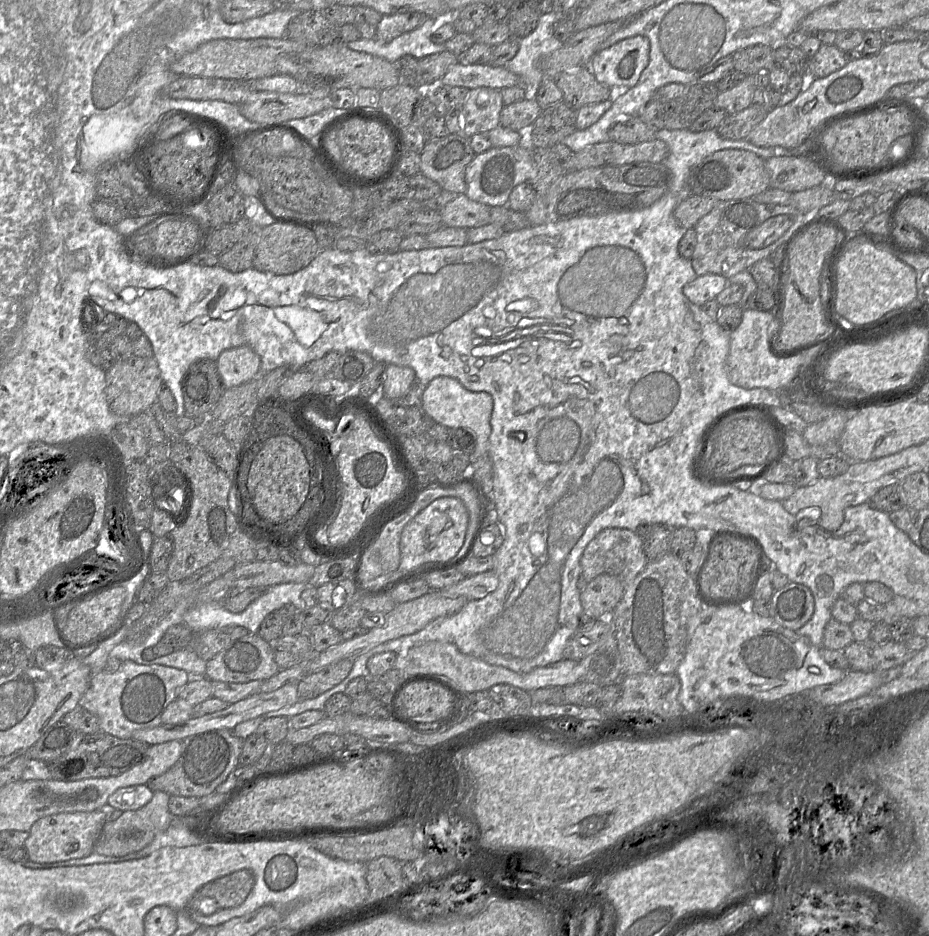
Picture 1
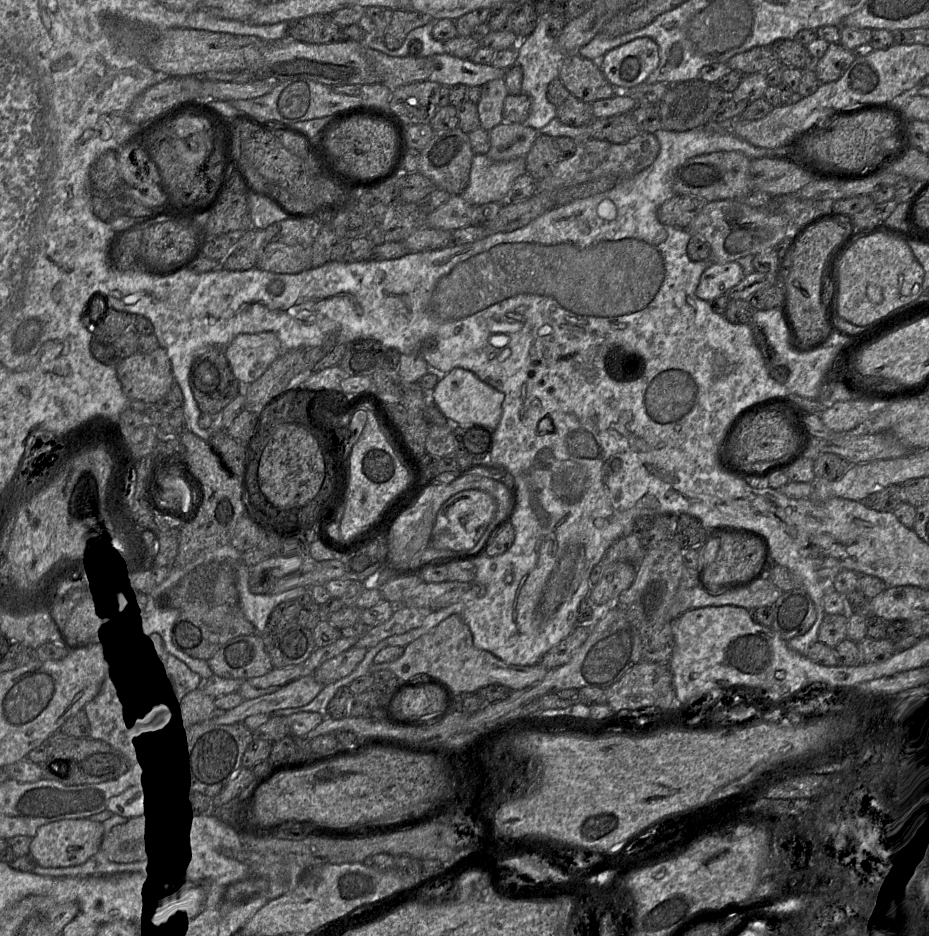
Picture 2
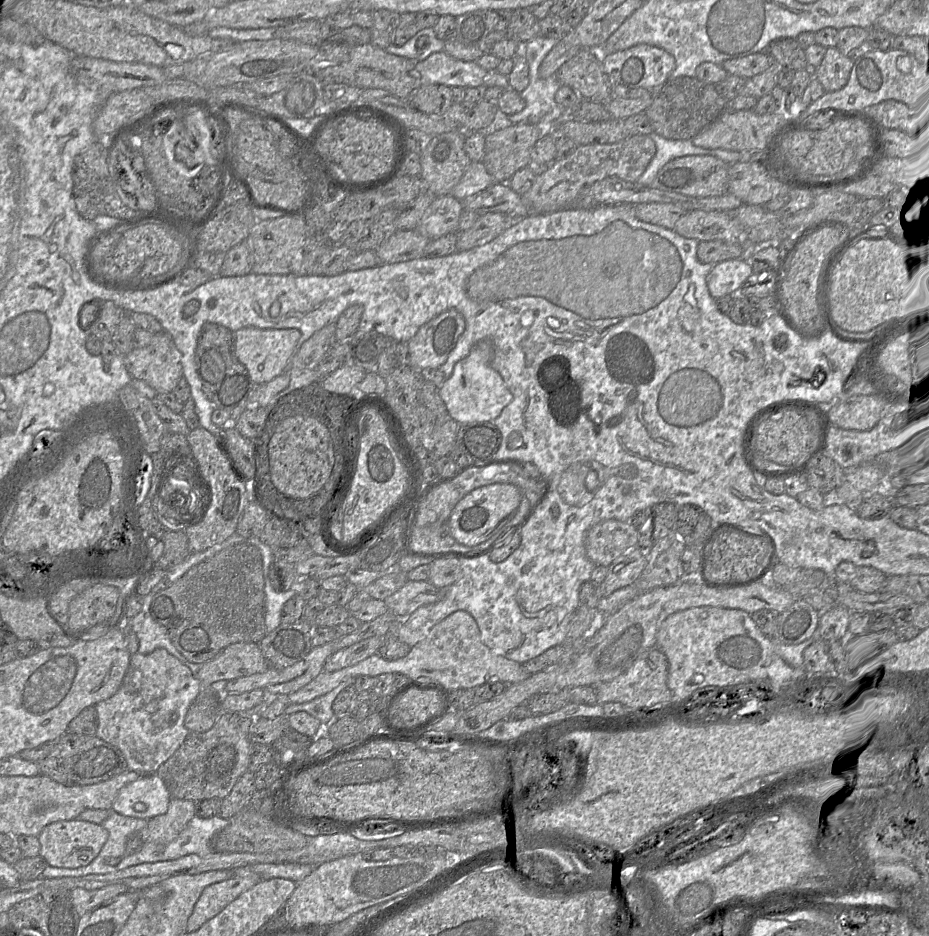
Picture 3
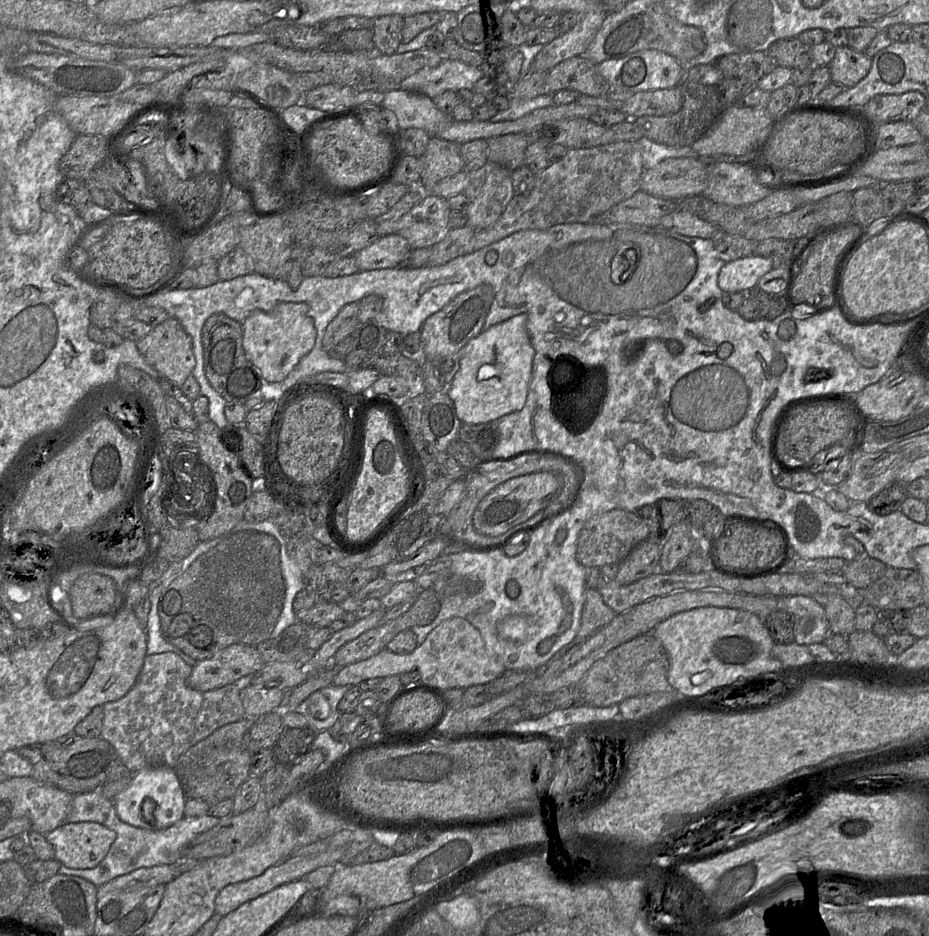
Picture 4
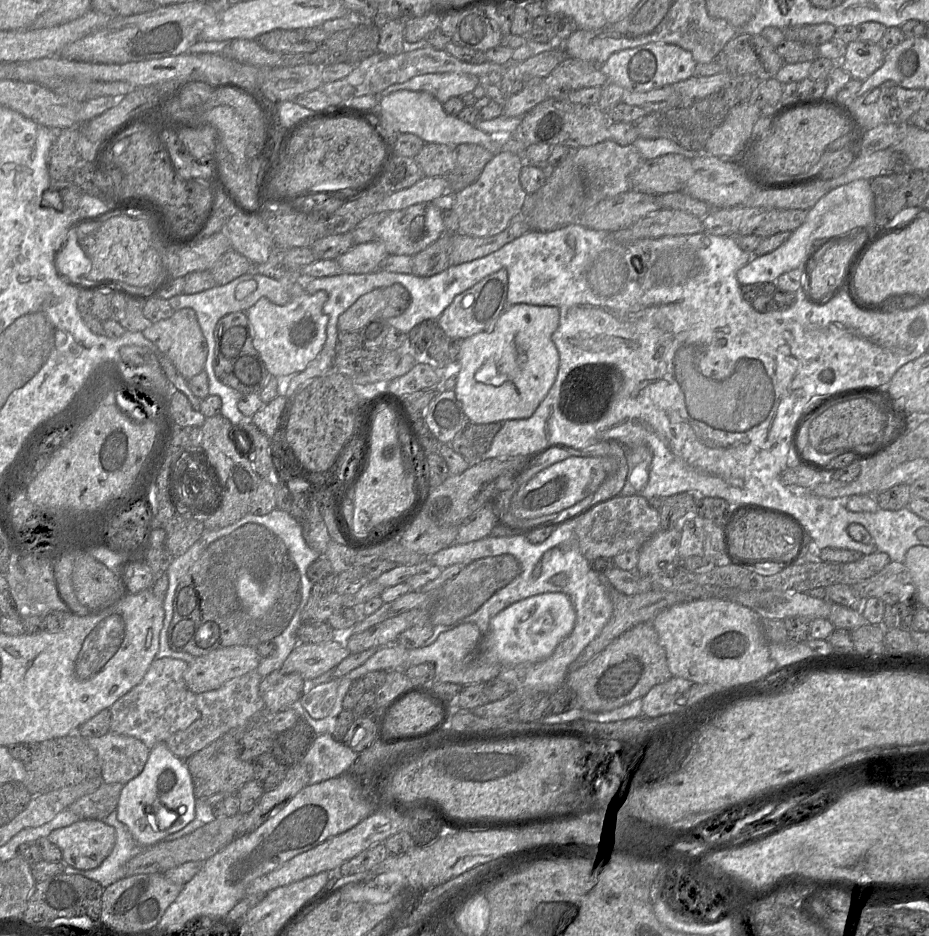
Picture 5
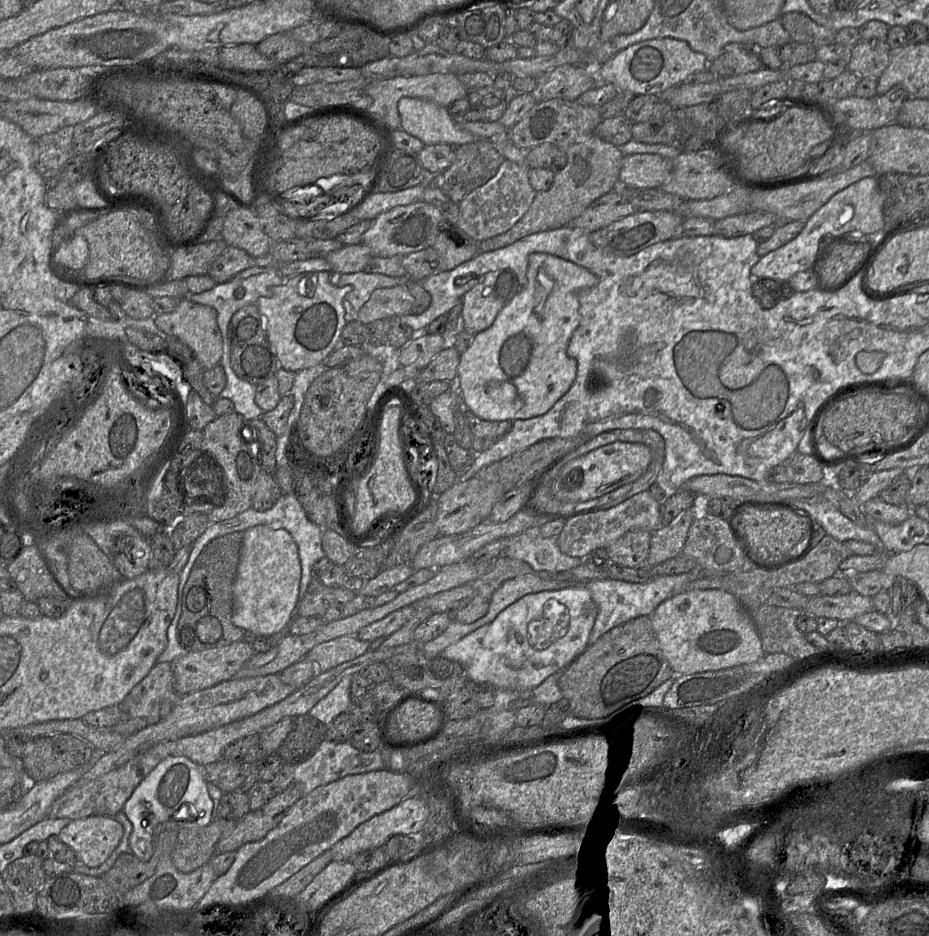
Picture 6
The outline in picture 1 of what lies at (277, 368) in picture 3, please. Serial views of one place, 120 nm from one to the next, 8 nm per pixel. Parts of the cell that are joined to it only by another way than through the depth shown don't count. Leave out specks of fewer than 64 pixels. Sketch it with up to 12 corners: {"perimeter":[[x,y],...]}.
{"perimeter":[[247,345],[216,359],[224,388],[259,375],[260,356]]}

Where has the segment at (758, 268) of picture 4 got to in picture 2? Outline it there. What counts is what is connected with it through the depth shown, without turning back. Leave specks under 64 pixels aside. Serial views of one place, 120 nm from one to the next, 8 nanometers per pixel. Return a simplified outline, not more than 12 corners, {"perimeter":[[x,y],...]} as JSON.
{"perimeter":[[737,261],[710,263],[696,296],[711,302],[745,277]]}

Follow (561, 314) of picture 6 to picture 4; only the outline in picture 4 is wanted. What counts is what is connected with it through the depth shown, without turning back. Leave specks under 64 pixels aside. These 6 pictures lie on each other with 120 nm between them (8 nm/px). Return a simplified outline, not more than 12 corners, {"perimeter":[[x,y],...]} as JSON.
{"perimeter":[[526,314],[460,350],[446,392],[461,423],[520,411],[534,356]]}

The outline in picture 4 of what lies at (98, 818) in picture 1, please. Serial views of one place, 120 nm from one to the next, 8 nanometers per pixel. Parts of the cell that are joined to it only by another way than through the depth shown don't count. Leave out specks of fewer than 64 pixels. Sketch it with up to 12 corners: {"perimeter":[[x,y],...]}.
{"perimeter":[[63,823],[45,837],[55,859],[90,869],[116,833],[101,823]]}

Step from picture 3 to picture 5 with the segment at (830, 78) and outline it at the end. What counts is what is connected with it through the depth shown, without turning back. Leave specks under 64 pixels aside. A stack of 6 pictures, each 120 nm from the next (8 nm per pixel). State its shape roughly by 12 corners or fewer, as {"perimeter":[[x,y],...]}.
{"perimeter":[[847,44],[839,65],[864,81],[883,65],[879,44]]}

